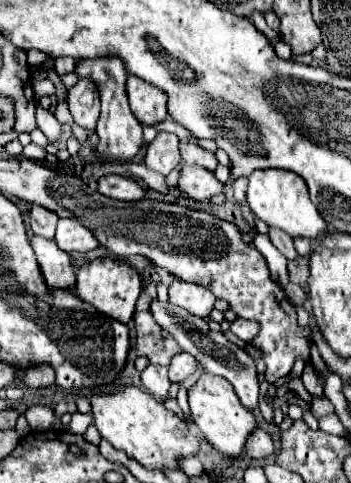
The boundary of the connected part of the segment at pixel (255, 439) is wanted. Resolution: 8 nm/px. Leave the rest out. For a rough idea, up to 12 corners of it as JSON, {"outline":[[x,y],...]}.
{"outline":[[255,428],[245,442],[245,454],[265,460],[275,452],[271,436]]}

